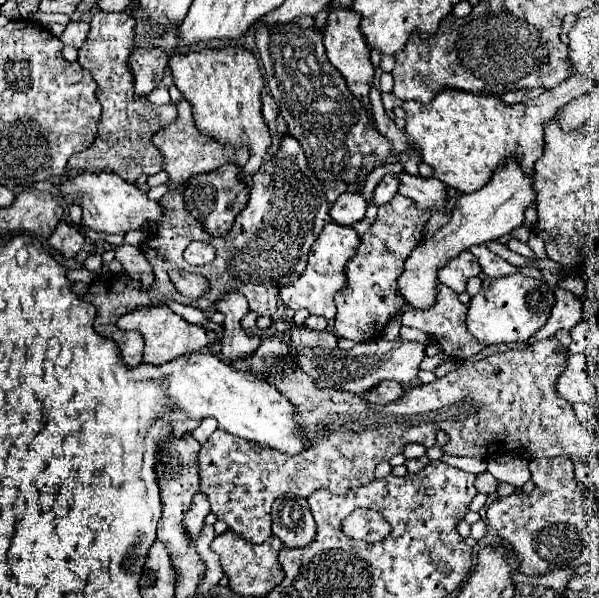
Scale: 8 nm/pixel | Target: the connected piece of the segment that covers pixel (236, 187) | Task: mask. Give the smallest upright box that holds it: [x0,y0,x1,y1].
[182,168,250,236]

